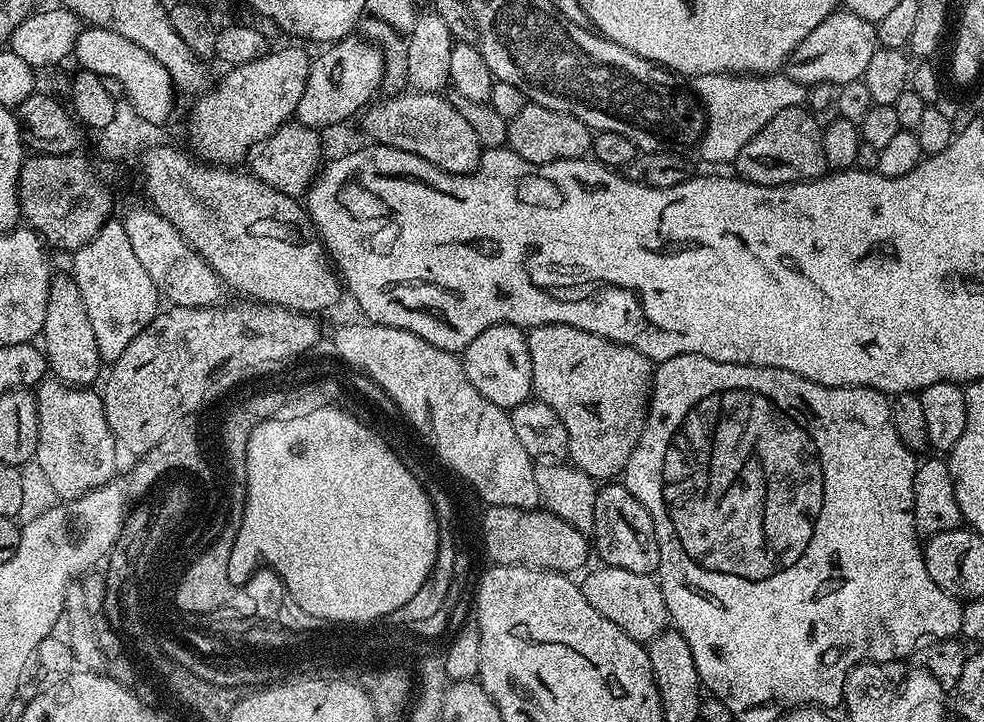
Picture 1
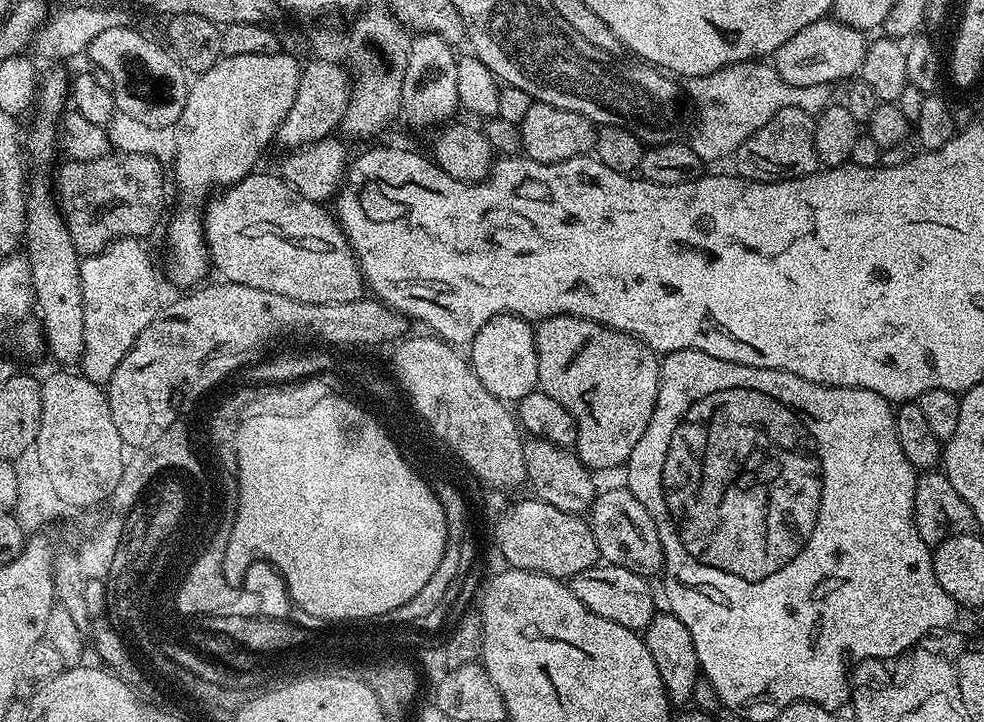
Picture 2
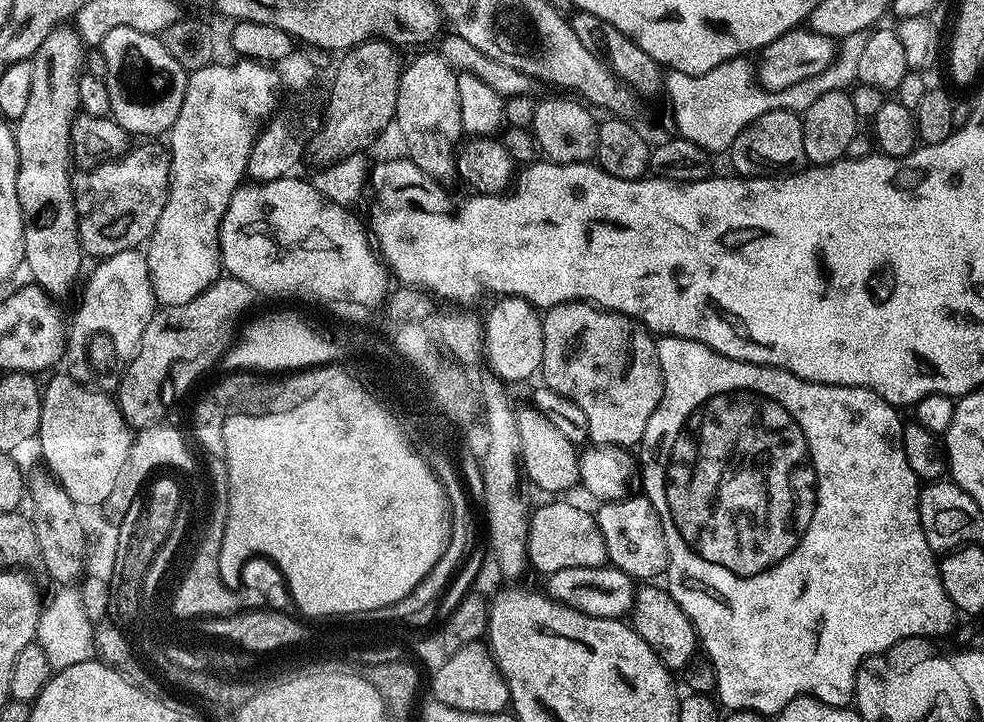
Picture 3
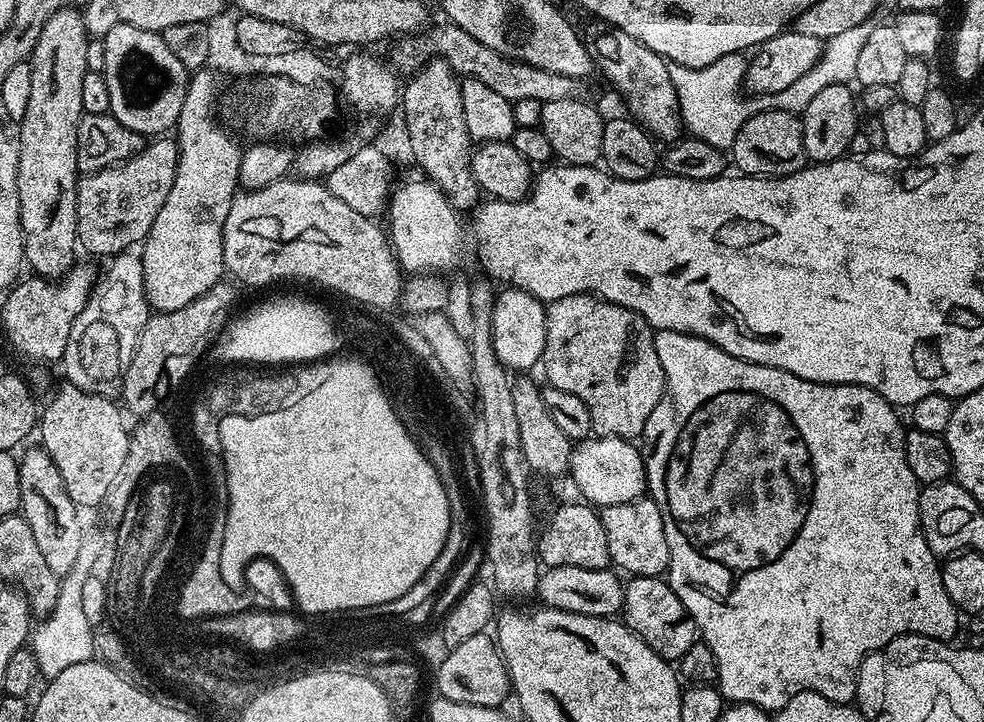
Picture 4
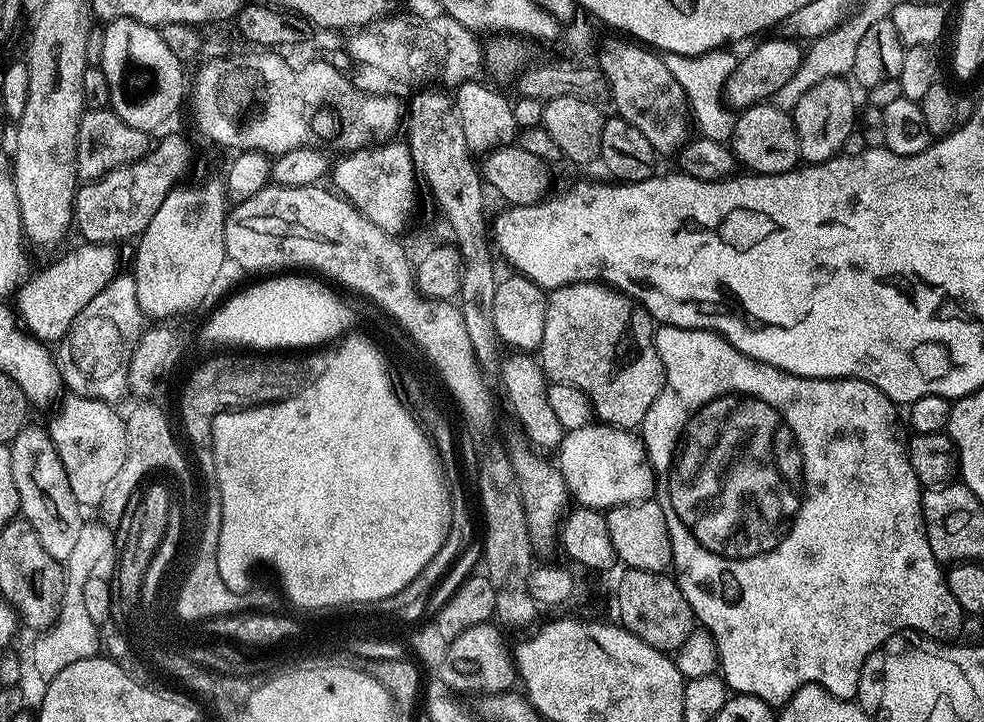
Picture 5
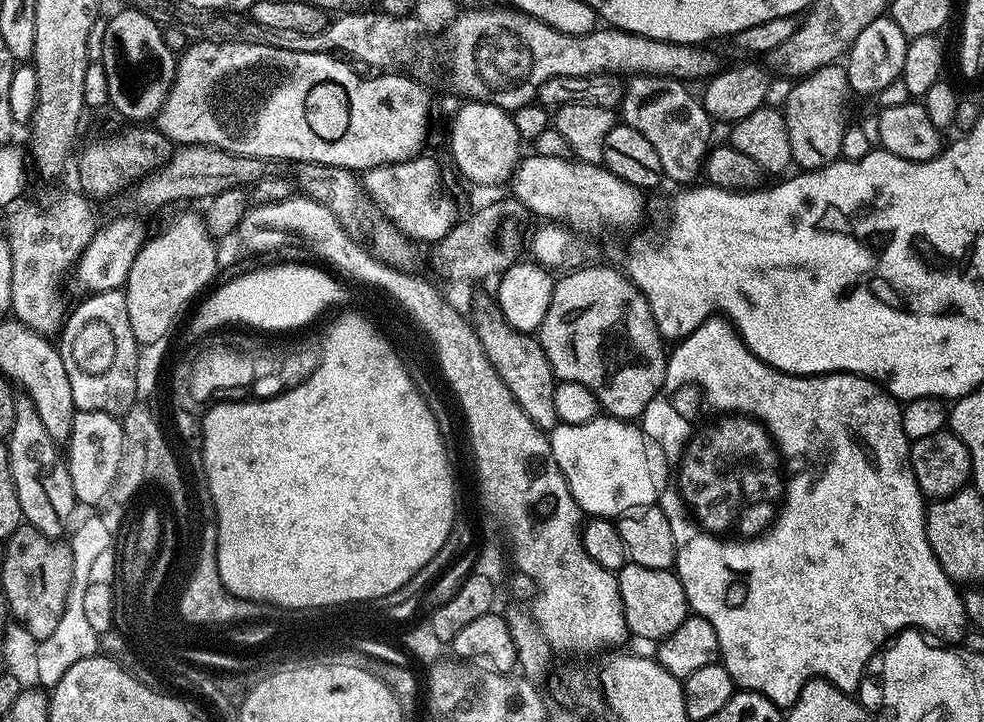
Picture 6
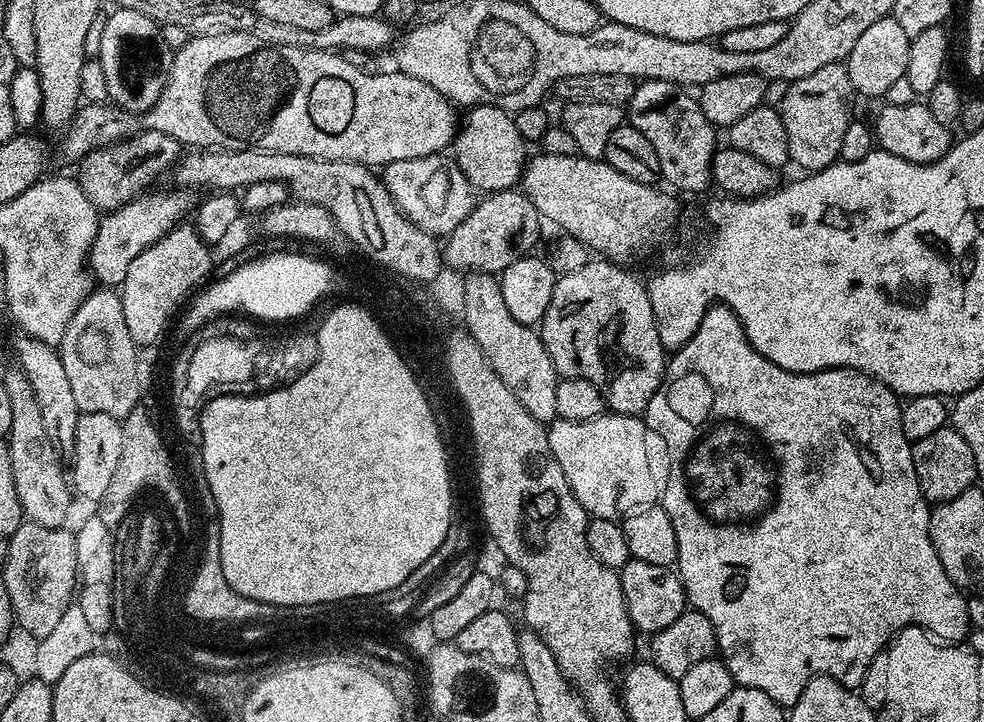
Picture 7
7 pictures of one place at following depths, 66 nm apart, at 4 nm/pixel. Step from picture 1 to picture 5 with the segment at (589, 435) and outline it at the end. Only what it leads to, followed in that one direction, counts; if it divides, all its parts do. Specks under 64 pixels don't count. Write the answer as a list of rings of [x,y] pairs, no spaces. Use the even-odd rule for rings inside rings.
[[[595,280],[567,284],[547,293],[546,326],[538,349],[540,366],[554,384],[578,386],[590,398],[597,421],[625,430],[639,429],[654,398],[664,388],[664,363],[656,349],[656,328],[652,315],[619,288],[610,288]]]

